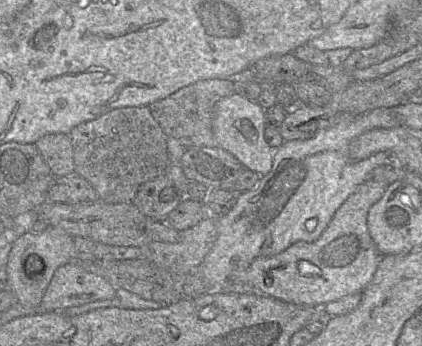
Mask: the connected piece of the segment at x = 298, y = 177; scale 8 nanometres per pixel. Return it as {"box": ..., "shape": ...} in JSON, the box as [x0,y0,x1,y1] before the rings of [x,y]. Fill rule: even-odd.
{"box":[198,107,400,295],"shape":[[[384,107],[376,108],[376,109],[367,111],[365,113],[356,115],[353,118],[353,120],[351,120],[350,122],[342,122],[334,127],[322,129],[319,132],[317,132],[315,136],[311,139],[285,141],[279,148],[274,150],[273,165],[270,172],[264,176],[261,176],[257,185],[253,189],[238,193],[236,195],[236,203],[234,207],[228,213],[219,217],[215,217],[217,231],[218,231],[217,240],[215,241],[211,250],[205,256],[201,265],[198,267],[198,272],[204,279],[204,286],[206,289],[206,293],[249,293],[249,294],[256,294],[256,295],[265,295],[260,292],[257,292],[252,286],[247,284],[246,270],[249,268],[251,263],[258,257],[275,256],[283,252],[288,247],[290,247],[291,245],[293,245],[294,243],[298,241],[305,241],[305,242],[316,241],[324,232],[324,230],[327,228],[327,226],[329,225],[336,211],[348,199],[350,195],[352,195],[362,184],[364,184],[368,180],[369,175],[372,173],[372,171],[379,166],[383,166],[389,162],[392,162],[390,155],[386,152],[379,152],[379,153],[371,155],[370,157],[366,159],[355,161],[349,155],[350,143],[356,137],[358,137],[359,135],[367,131],[378,129],[378,128],[393,128],[396,126],[400,126],[400,124],[398,122],[398,118],[395,116],[395,111],[393,110],[393,108],[384,108]]]}

